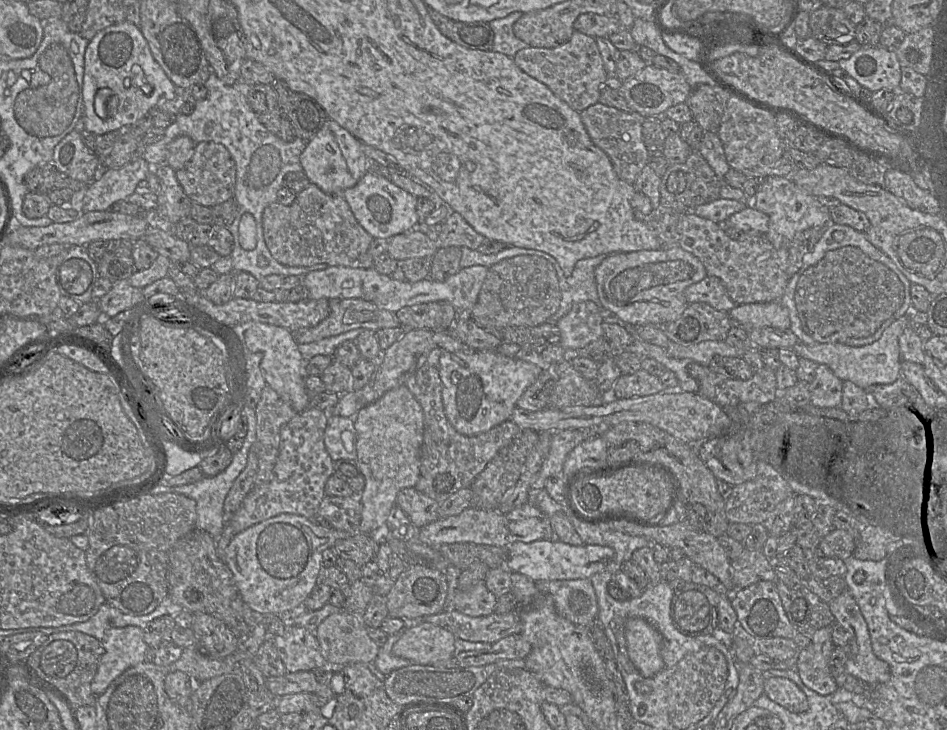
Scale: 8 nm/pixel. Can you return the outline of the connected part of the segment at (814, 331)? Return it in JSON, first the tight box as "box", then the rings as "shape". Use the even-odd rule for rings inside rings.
{"box":[795,246,905,343],"shape":[[[857,246],[831,250],[800,277],[795,302],[803,330],[819,343],[845,343],[850,338],[875,334],[903,304],[905,289],[899,277],[880,261],[870,258]]]}

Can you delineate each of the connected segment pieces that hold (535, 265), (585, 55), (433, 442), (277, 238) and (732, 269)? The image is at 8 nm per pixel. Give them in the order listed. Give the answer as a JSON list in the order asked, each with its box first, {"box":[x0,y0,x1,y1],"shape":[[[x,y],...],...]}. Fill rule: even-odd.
[{"box":[469,255,562,336],"shape":[[[518,255],[491,267],[481,287],[478,301],[469,316],[481,327],[499,336],[504,328],[538,326],[557,312],[562,294],[554,265],[535,255]]]},{"box":[513,30,612,113],"shape":[[[576,30],[564,44],[553,48],[527,47],[519,50],[513,59],[522,71],[545,84],[557,97],[579,113],[598,103],[600,88],[612,82],[608,81],[595,38]]]},{"box":[406,362,522,503],"shape":[[[427,362],[406,381],[406,387],[420,403],[424,412],[420,477],[414,488],[438,503],[458,490],[470,487],[497,453],[522,432],[522,429],[509,419],[475,436],[459,433],[450,424],[444,411],[439,368]]]},{"box":[263,184,374,269],"shape":[[[315,184],[297,194],[291,205],[276,202],[267,206],[263,213],[263,235],[272,257],[284,266],[326,264],[367,269],[374,265],[368,253],[374,238],[356,221],[342,193],[327,194]]]},{"box":[677,213,790,304],"shape":[[[682,213],[677,231],[680,235],[678,246],[696,256],[705,266],[707,275],[715,276],[722,281],[735,304],[777,302],[784,295],[790,279],[787,274],[788,246],[776,248],[765,236],[749,236],[743,241],[732,240],[722,225],[693,213]]]}]

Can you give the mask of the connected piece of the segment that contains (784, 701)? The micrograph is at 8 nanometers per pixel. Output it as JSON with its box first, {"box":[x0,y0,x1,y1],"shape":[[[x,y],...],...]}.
{"box":[764,676,809,713],"shape":[[[766,676],[764,693],[777,704],[793,713],[803,713],[809,709],[805,693],[789,678]]]}

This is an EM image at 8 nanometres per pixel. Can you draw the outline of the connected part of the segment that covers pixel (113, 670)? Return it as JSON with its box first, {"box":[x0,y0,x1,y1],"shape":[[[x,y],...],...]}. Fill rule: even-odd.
{"box":[91,626,148,697],"shape":[[[136,626],[107,630],[101,640],[103,655],[91,683],[92,693],[98,697],[125,670],[146,661],[148,645],[143,631]]]}

